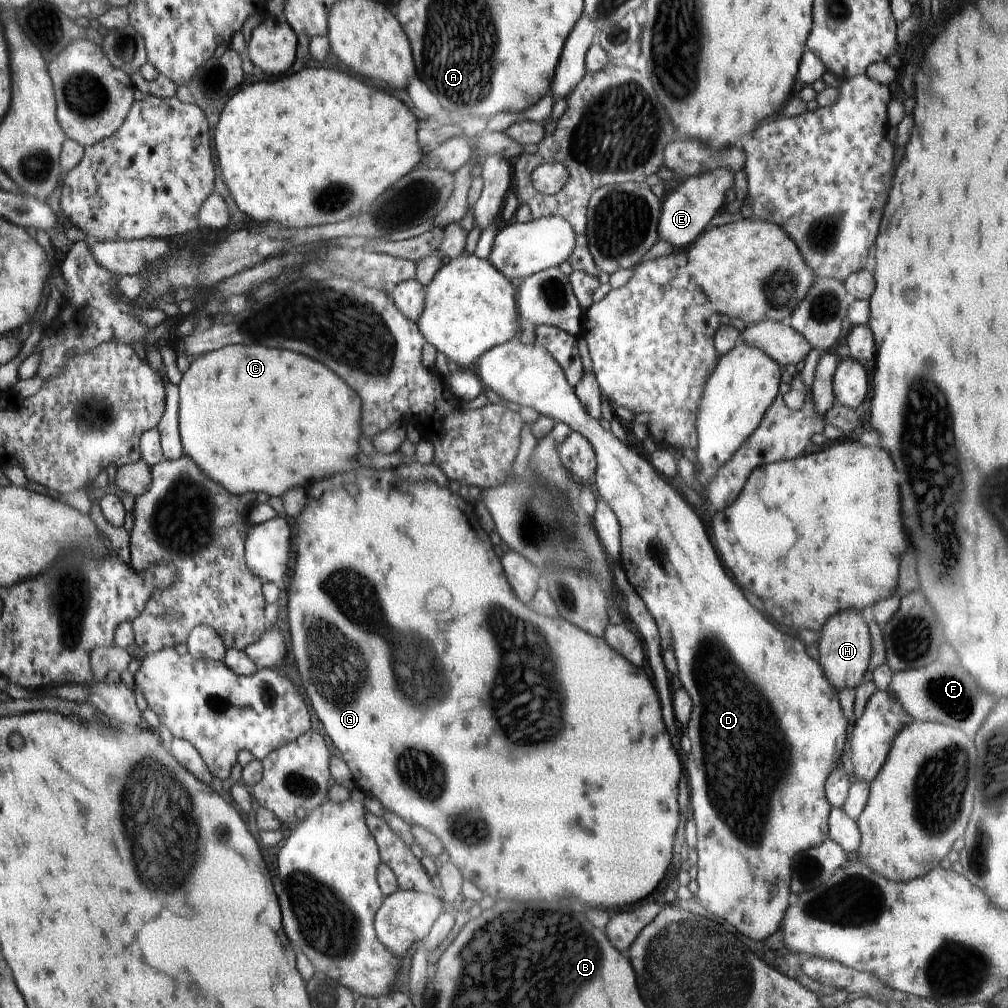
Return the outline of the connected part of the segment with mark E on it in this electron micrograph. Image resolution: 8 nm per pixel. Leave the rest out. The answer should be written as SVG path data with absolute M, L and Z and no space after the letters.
M728 168L709 169L706 174L698 174L685 179L674 192L668 194L661 203L658 225L659 240L666 240L675 250L686 250L706 230L708 222L722 208L726 192L733 188L734 172Z

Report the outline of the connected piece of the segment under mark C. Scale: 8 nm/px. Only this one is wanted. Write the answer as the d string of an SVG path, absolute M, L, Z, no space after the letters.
M228 345L218 350L208 352L191 359L188 370L182 374L177 385L179 390L179 434L184 455L194 460L194 464L206 474L210 480L218 482L224 490L236 495L264 492L268 496L283 496L283 494L310 482L320 482L322 478L332 478L336 474L346 474L358 470L356 458L361 451L358 446L362 430L362 402L358 394L347 386L342 378L332 374L324 364L290 350L274 350L274 348L258 345Z

